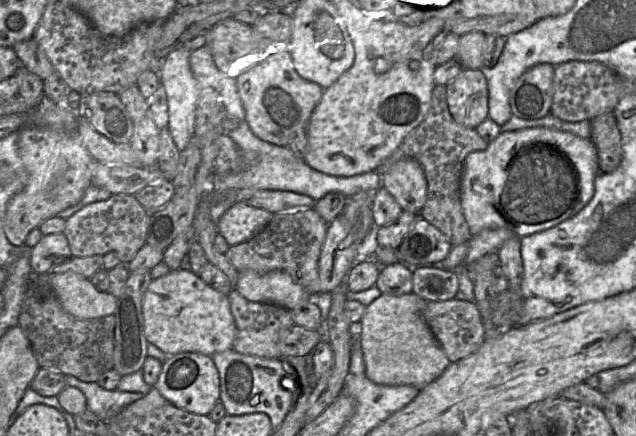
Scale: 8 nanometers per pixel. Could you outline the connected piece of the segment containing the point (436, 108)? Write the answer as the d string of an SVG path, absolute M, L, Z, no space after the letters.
M435 84L424 120L404 138L390 156L378 165L376 172L382 176L400 159L415 159L421 165L427 181L426 201L419 216L436 227L447 237L452 246L455 246L467 243L472 237L460 200L463 162L469 153L483 151L488 144L489 142L485 141L475 129L464 127L454 121L448 109L445 85Z

